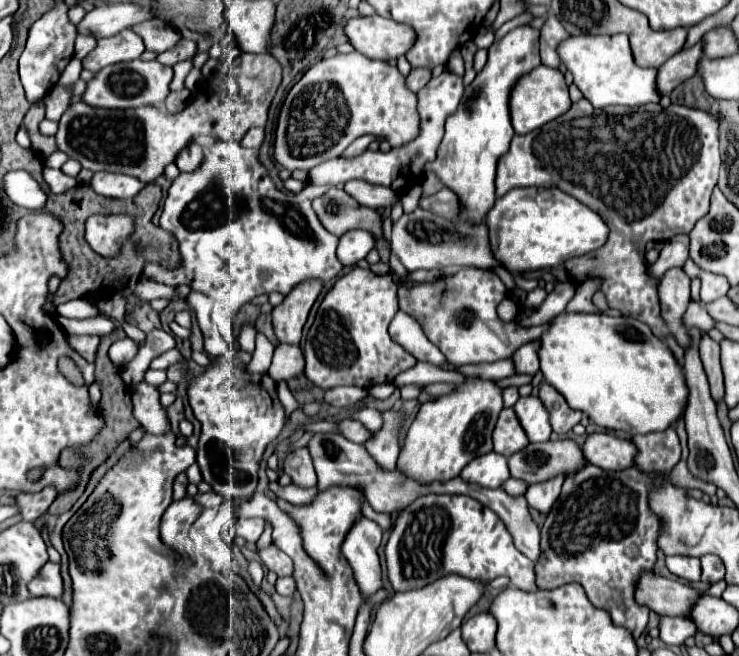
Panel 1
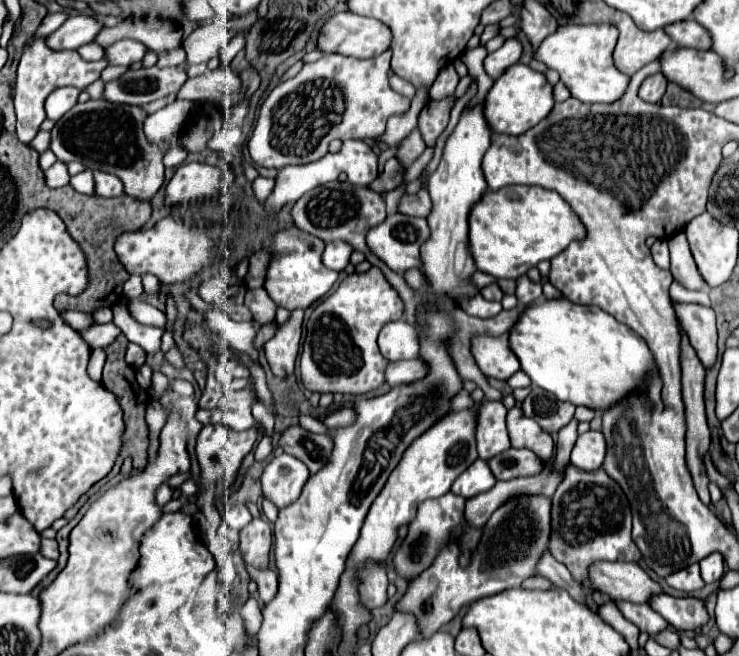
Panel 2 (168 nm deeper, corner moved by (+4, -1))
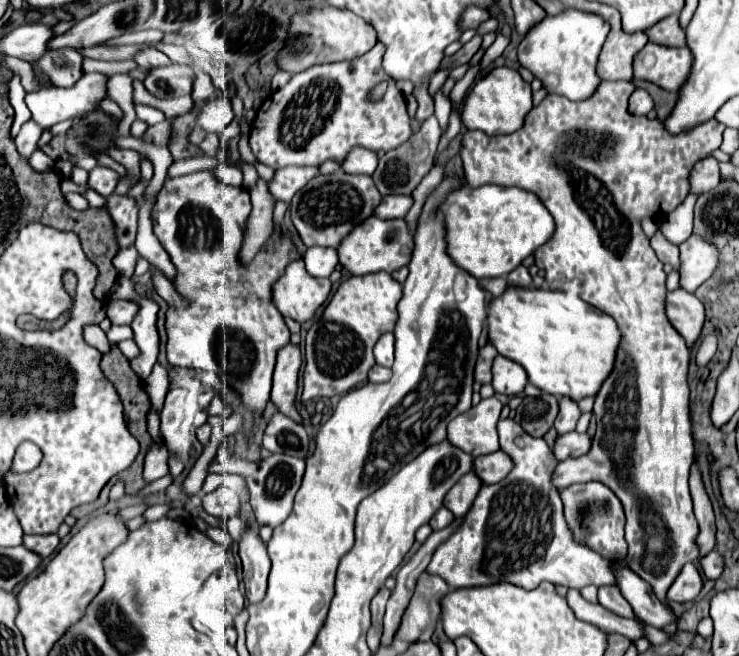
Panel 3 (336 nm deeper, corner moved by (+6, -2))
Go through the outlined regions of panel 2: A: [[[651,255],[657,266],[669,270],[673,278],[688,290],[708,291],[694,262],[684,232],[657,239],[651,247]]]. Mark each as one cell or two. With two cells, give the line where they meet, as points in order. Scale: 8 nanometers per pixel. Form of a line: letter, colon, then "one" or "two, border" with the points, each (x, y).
A: two, border (668, 238), (668, 254), (669, 269)

